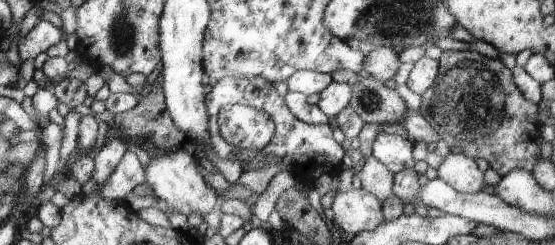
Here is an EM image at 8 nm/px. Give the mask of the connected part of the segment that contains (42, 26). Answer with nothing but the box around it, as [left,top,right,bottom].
[17,20,65,63]

